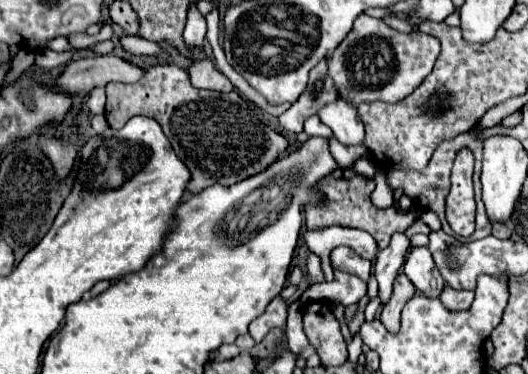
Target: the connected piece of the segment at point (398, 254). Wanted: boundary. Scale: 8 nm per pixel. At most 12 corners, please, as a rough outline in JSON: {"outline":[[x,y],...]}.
{"outline":[[392,235],[378,253],[380,307],[392,297],[392,285],[406,261],[408,237]]}

